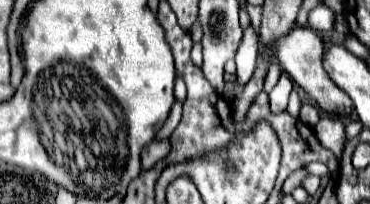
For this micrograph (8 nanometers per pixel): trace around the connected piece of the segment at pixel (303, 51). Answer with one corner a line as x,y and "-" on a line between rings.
293,27
293,31
289,31
287,35
281,35
279,39
273,39
273,43
265,45
265,51
261,55
261,59
265,61
265,65
277,61
281,65
281,69
285,73
291,75
291,79
301,85
305,89
305,93
317,101
317,105
327,111
327,113
337,113
337,115
349,115
353,111
353,103
349,99
349,95
339,89
329,75
325,73
323,65
321,65
321,55
323,55
323,41
321,37
309,29
309,27

